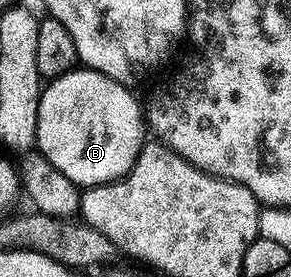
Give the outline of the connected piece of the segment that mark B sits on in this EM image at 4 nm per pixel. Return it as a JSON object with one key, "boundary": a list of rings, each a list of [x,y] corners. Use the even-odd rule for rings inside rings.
{"boundary":[[[75,67],[70,72],[53,78],[43,88],[38,108],[37,152],[79,187],[106,185],[110,181],[119,181],[136,163],[148,137],[143,106],[130,93],[133,92],[127,86],[116,83],[116,79],[108,79],[108,75],[100,75],[100,71],[85,67]]]}

